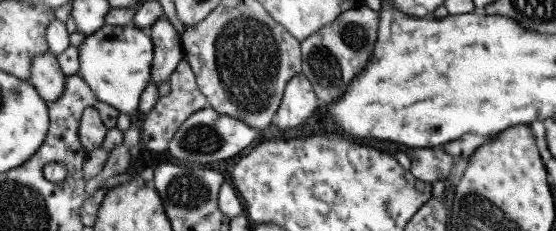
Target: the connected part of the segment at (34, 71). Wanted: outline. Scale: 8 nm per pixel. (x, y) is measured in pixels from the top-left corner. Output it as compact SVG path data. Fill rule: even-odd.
M50 52L39 53L30 61L27 82L38 92L40 99L56 101L64 91L65 75L60 71L57 56Z

